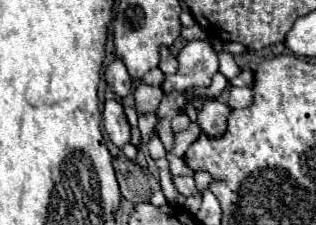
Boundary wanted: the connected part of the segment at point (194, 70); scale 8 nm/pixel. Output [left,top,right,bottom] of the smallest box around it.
[161,41,219,92]

